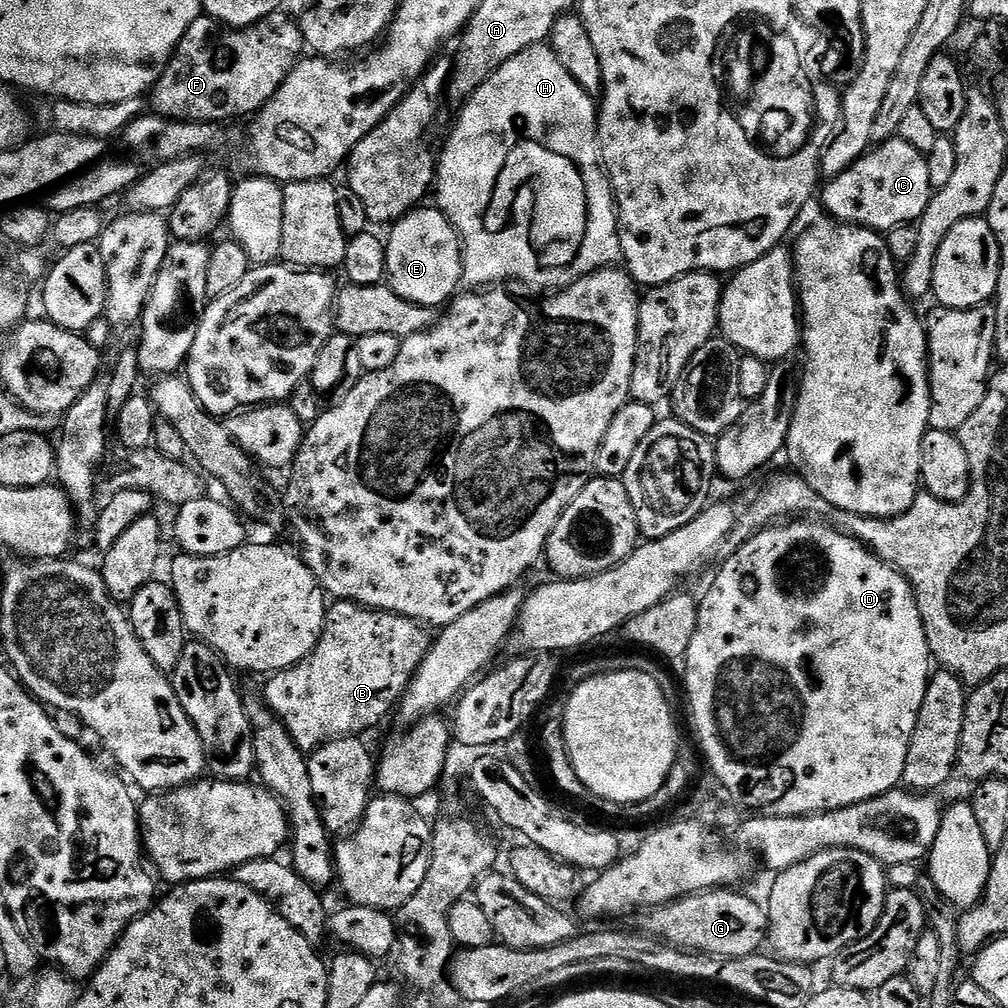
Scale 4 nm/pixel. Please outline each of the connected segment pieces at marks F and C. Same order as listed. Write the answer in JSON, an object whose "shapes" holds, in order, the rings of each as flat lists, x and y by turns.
{"shapes":[[[280,10,273,12,271,16,268,16,264,20,259,20,257,24,251,24,248,28,237,28,235,30,225,30,216,21,201,18,193,22,190,30,186,30,182,42,176,48,176,55,172,57,164,73,160,75,160,81,152,89,150,93,151,107,152,104,156,107,153,108,155,115,164,116,167,120,190,120,194,124,220,124,221,122,228,122,224,120,236,120,239,116,245,116,245,118,251,117,253,114,259,112,266,102,270,102,270,98,274,98,278,86,282,86,282,82,286,82,286,78,294,70,294,66,300,63,302,59,300,51,305,51,305,48,304,36,300,33,300,27,292,19,291,15,285,14]],[[893,138,877,144,842,174,823,185,824,208,829,217,841,224,860,224,887,234,904,224,915,225,932,200,928,157,908,140]]]}

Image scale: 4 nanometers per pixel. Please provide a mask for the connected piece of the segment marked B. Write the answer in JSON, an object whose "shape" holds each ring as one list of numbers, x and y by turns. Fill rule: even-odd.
{"shape":[[353,600,335,601,324,613,324,629,314,650,293,668,275,673,269,679,272,681,264,688,264,702,284,723,305,754,315,752,331,740,360,736,367,728,374,727,391,708,393,711,399,705,418,666,432,647,433,637,428,636,428,632,425,625,405,616,364,608]]}

